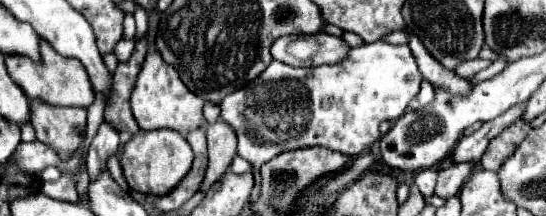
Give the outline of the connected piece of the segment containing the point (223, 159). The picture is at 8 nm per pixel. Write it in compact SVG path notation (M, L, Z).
M223 120L215 124L207 124L205 134L207 134L207 146L209 146L209 166L207 166L207 178L203 180L201 190L209 190L209 186L227 172L237 148L235 134L233 130L227 128Z

